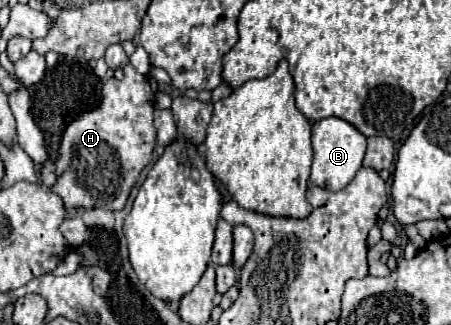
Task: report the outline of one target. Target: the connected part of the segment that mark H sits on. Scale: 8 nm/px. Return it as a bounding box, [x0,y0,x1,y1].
[53,64,157,210]

